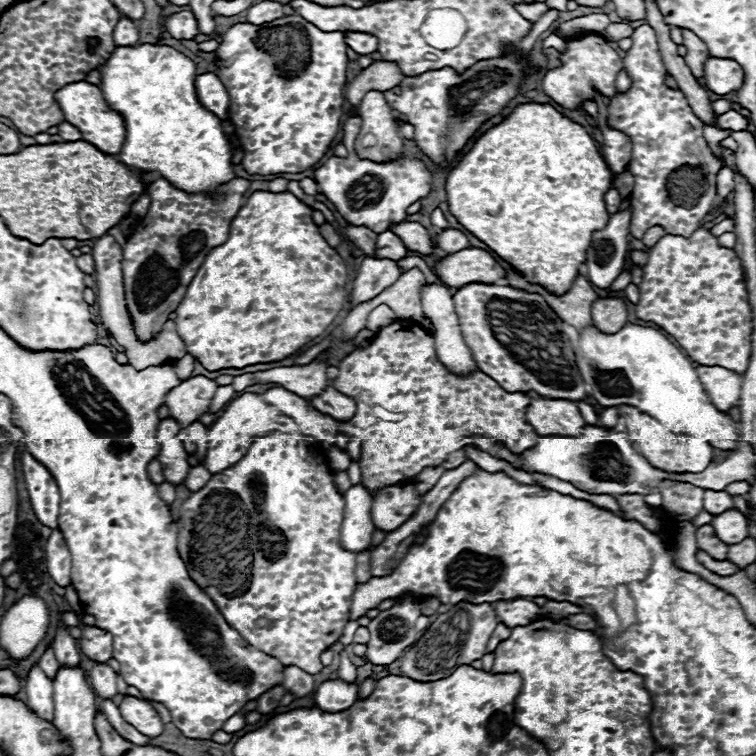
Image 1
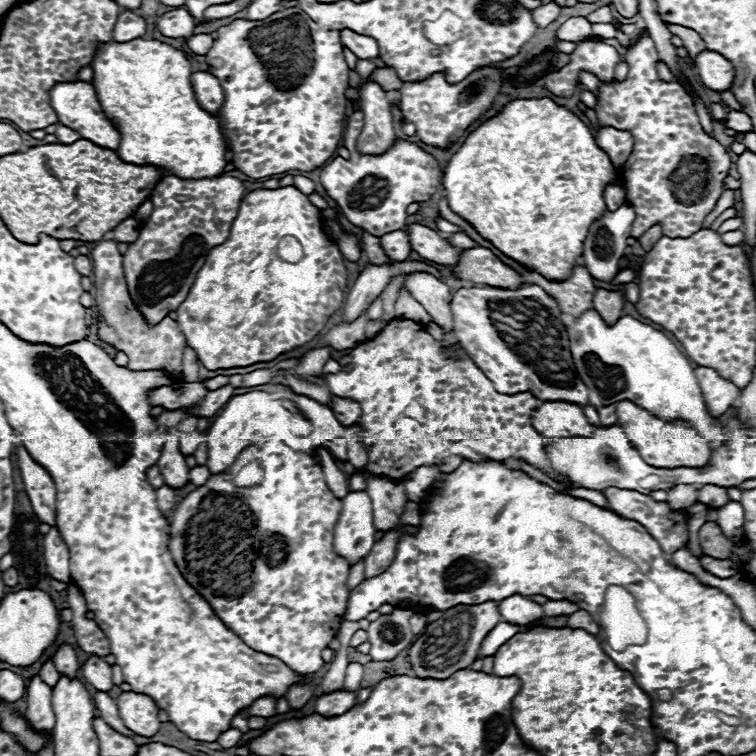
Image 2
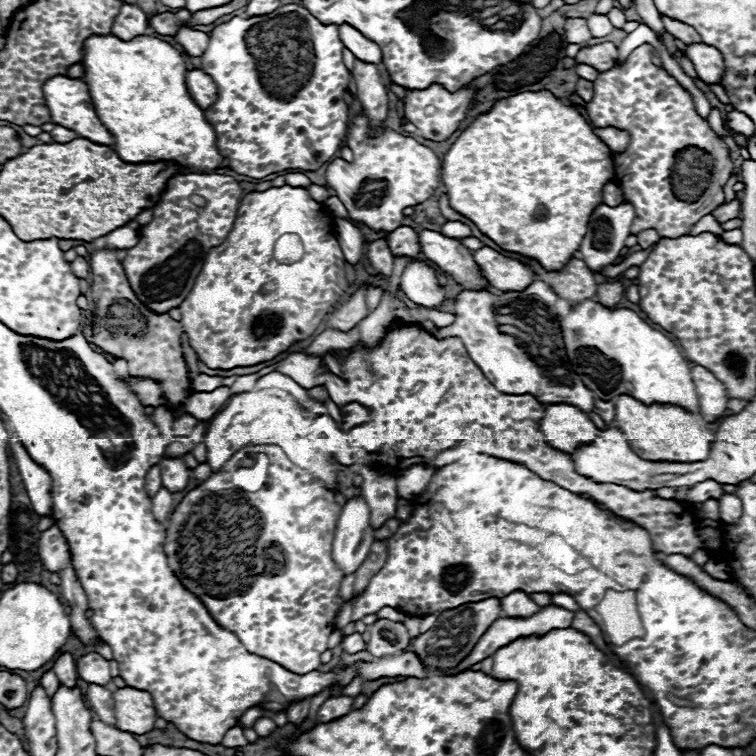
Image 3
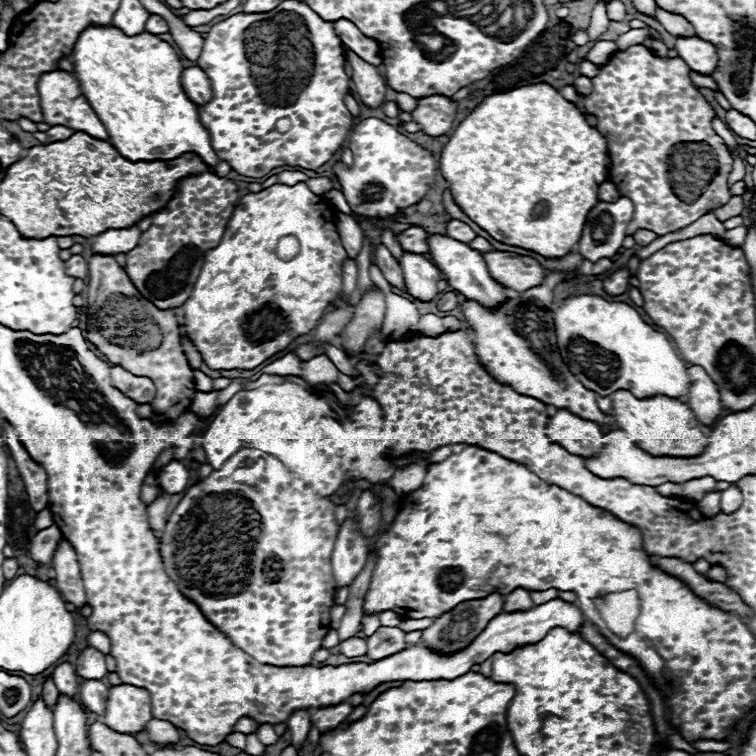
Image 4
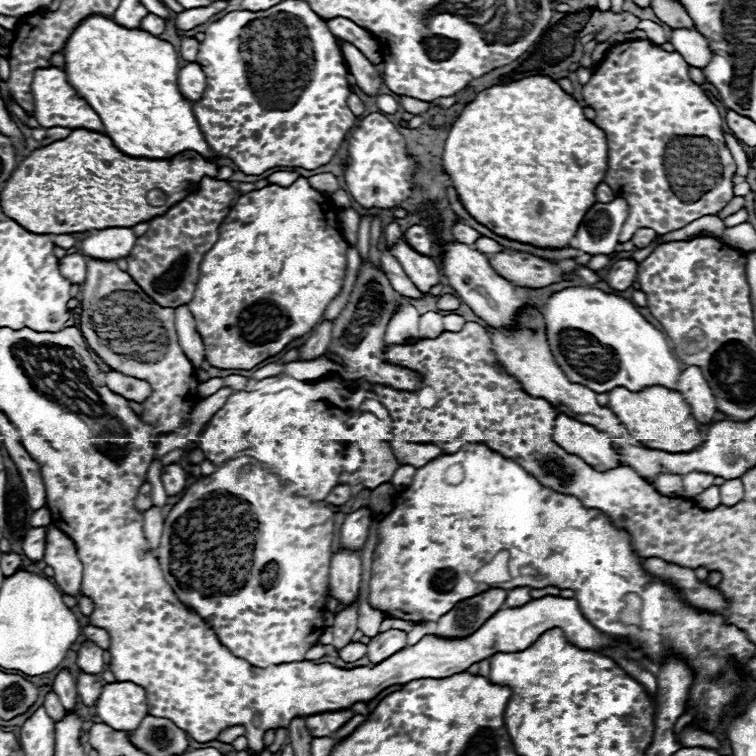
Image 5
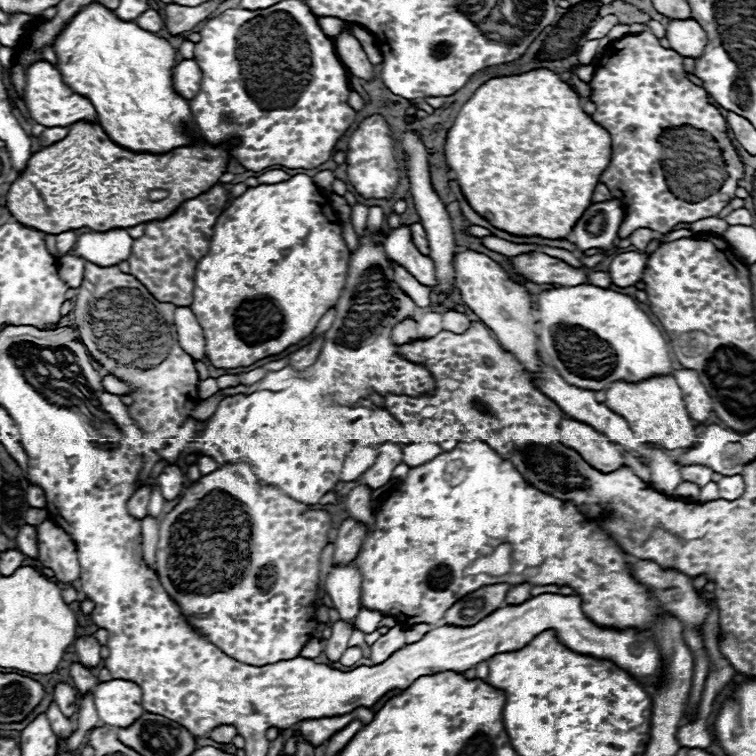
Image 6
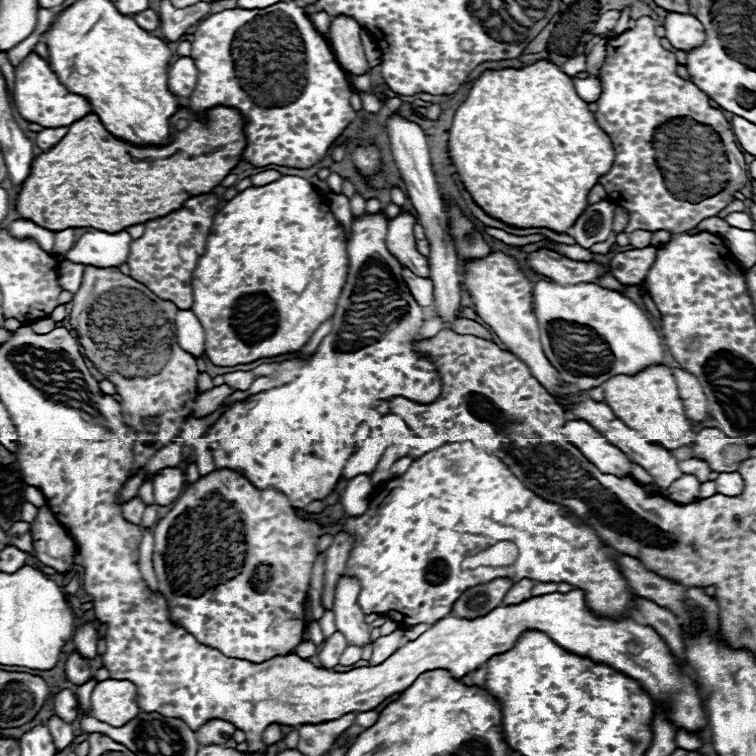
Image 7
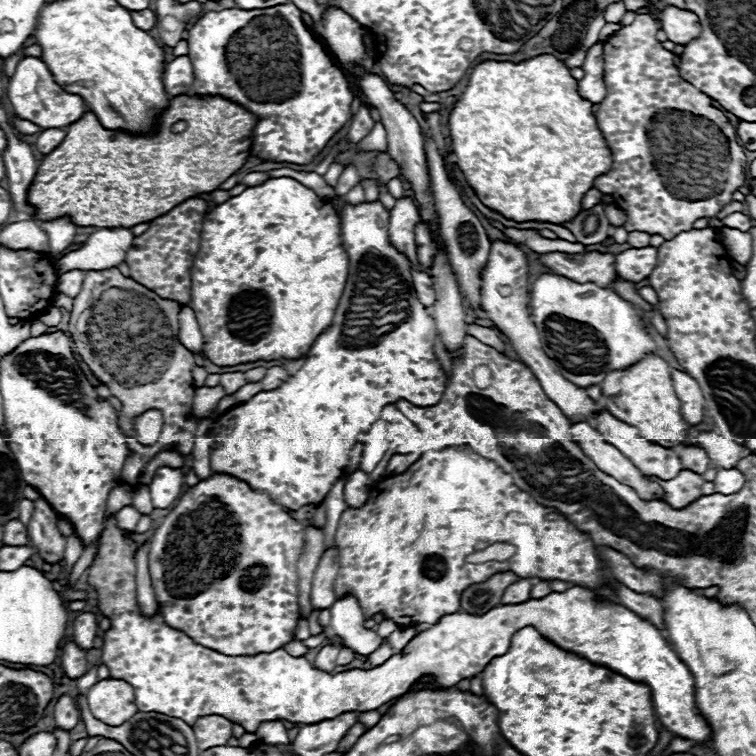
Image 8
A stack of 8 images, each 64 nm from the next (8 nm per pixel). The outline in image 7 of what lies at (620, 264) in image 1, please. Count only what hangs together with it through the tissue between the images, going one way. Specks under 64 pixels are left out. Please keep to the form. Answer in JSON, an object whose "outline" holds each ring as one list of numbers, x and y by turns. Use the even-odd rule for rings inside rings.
{"outline":[[602,200,598,204,590,204,580,218,574,222,574,226,568,228,568,236,576,240,578,246,590,248,592,244,606,242,612,234,614,224,614,210,616,204,612,200]]}

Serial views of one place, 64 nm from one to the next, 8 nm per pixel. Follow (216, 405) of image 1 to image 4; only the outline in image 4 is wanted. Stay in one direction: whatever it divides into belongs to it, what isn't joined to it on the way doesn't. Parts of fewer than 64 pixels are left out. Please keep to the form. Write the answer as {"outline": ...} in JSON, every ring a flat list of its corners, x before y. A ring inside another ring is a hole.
{"outline":[[220,390,214,392,196,392,190,404,190,412,194,412,200,418,210,418,216,412,216,400]]}

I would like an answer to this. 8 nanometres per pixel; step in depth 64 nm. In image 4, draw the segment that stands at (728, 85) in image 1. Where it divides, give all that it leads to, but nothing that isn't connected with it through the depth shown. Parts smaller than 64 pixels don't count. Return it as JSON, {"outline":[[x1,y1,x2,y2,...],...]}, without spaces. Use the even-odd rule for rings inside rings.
{"outline":[[676,38,676,50,680,58,696,72,704,76,712,76,712,72,718,66,718,52,710,42,704,42,702,38]]}

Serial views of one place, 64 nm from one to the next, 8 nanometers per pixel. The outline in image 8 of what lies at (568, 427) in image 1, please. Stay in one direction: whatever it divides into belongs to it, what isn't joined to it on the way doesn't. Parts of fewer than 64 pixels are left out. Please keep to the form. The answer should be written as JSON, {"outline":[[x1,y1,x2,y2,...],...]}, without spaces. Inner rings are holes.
{"outline":[[574,422,570,426,570,434,572,434,572,440,584,450,584,454,588,454,588,458,592,458,592,462,596,462,596,466,600,470,604,470,606,474,614,476,616,480,632,486,640,494,640,498,644,498,644,500,662,498,662,494,664,494,662,486,658,482,644,480,640,470,636,470,636,466,620,450,616,450,612,444,608,444,602,438,602,434,596,432,590,424]]}

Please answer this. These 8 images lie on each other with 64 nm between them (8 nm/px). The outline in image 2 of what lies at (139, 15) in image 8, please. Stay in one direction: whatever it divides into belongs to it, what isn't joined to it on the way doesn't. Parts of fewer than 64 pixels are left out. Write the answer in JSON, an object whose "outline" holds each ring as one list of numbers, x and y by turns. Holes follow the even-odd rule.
{"outline":[[184,8,166,12,158,18,158,30,170,38,188,38,194,34,194,26,196,26,196,22,194,22,192,14]]}

